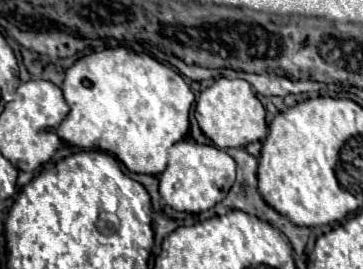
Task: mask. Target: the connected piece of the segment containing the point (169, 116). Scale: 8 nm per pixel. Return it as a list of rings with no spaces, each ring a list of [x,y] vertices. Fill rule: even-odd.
[[[122,46],[93,51],[66,69],[60,89],[70,107],[70,113],[58,125],[58,137],[74,147],[106,151],[120,159],[132,173],[160,175],[166,169],[166,151],[176,141],[182,141],[188,136],[194,93],[178,71],[162,65],[150,55],[146,55],[146,59],[138,59],[138,53]]]

